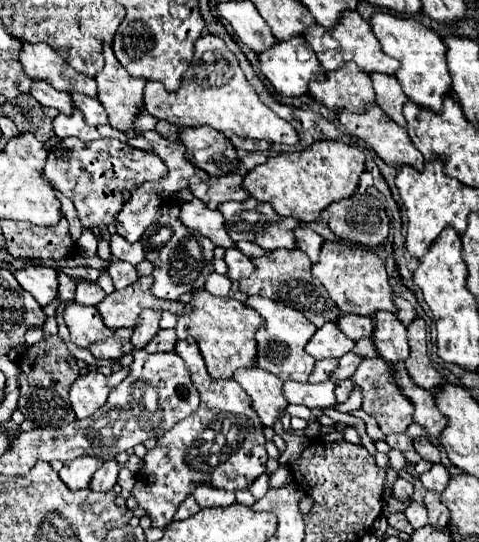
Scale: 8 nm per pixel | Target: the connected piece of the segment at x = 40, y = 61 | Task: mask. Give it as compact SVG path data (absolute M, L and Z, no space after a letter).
M22 43L20 61L24 71L34 79L40 77L48 81L58 91L78 91L96 97L94 79L72 69L50 45L46 43Z

